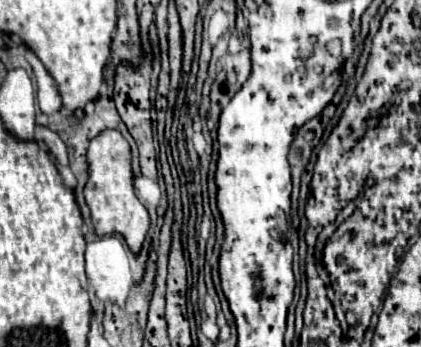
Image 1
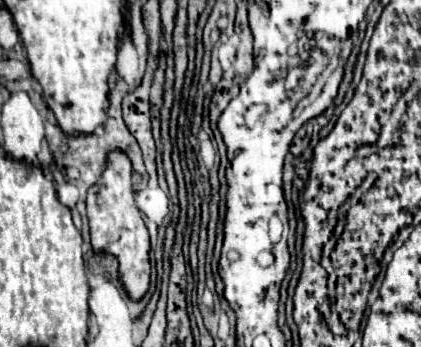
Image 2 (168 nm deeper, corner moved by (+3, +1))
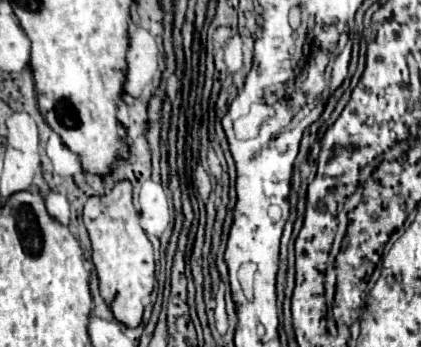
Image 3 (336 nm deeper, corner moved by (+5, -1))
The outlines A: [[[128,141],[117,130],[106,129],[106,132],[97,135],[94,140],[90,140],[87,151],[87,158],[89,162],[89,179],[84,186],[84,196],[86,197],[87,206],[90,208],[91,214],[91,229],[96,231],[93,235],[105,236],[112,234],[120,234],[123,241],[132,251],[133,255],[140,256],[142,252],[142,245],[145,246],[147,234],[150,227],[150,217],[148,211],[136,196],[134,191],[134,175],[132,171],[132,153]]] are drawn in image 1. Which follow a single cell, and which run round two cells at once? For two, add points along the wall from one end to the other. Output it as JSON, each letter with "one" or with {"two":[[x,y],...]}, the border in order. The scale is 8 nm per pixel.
{"A":"one"}

